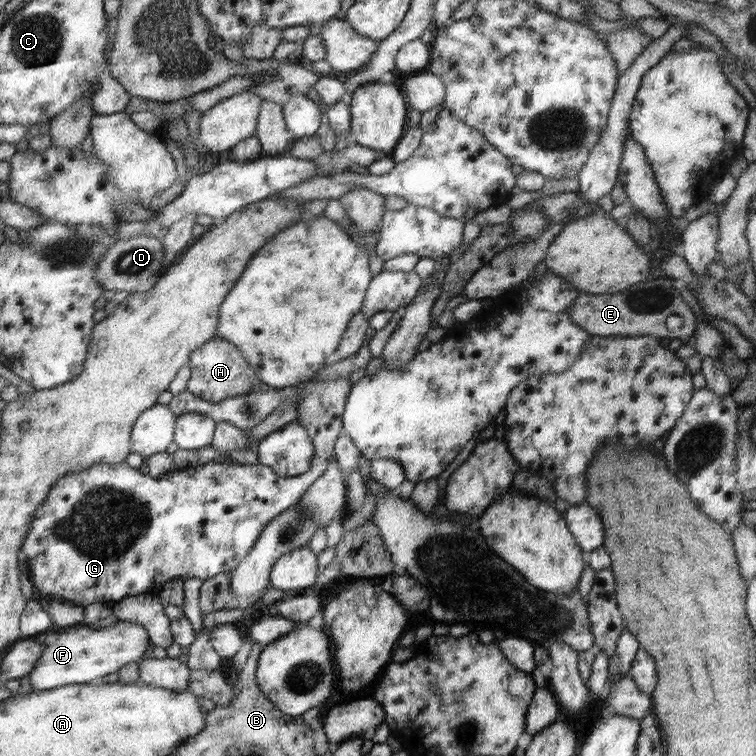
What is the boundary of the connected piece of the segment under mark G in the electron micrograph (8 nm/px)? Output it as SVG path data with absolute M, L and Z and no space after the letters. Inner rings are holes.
M342 377L338 379L322 379L322 381L310 380L301 383L300 387L298 387L298 390L302 393L300 393L300 397L298 397L298 416L296 421L306 428L315 446L314 463L311 465L311 468L308 469L307 473L300 476L288 477L279 475L271 466L264 466L260 463L243 464L238 462L226 463L226 461L224 461L224 463L209 461L202 465L190 465L190 468L185 468L186 472L184 472L184 468L182 472L180 472L180 469L174 470L174 472L170 472L170 482L168 482L168 476L162 476L162 478L154 478L154 480L152 480L152 476L146 476L146 473L136 472L136 469L128 465L126 461L122 462L122 464L114 465L94 464L94 466L90 466L86 468L86 470L60 476L60 479L55 483L46 500L40 504L39 510L36 510L36 518L32 520L27 538L24 538L24 555L28 560L29 575L30 579L34 581L35 592L38 596L54 596L54 599L60 602L68 602L72 605L85 607L94 604L94 602L111 604L112 602L118 602L130 596L144 594L144 592L148 592L148 590L154 588L154 586L160 587L160 584L168 583L168 580L199 578L202 579L202 581L206 581L223 573L230 575L232 571L236 570L236 568L246 560L247 555L254 549L256 541L259 540L260 535L263 533L263 530L267 528L268 524L270 524L271 520L298 503L308 488L327 472L328 463L330 463L330 459L333 458L336 439L342 434L342 415L346 398L348 398L347 394L352 385L349 377Z

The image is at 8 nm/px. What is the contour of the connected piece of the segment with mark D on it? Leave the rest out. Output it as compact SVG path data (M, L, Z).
M136 235L130 239L119 240L114 246L108 248L108 252L102 256L102 260L96 266L96 281L104 287L104 290L139 292L141 289L149 287L170 264L172 263L168 263L164 259L162 238Z

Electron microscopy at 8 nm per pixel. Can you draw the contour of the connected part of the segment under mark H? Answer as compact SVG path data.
M218 336L208 341L206 345L200 346L200 349L191 355L188 364L191 368L191 377L186 391L208 402L218 403L230 397L252 393L260 390L260 387L264 385L240 350L228 340Z

